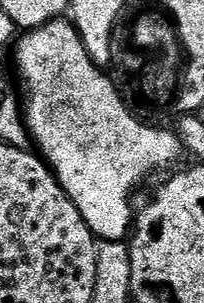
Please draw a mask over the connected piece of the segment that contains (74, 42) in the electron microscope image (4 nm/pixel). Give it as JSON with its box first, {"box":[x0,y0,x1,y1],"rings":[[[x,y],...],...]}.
{"box":[16,18,183,241],"rings":[[[58,18],[42,28],[28,29],[16,41],[16,48],[17,72],[21,75],[22,86],[25,87],[24,121],[32,143],[35,146],[37,143],[36,151],[49,165],[71,202],[75,202],[79,214],[83,214],[93,235],[104,241],[124,241],[135,223],[133,191],[148,176],[153,176],[164,168],[174,167],[172,164],[180,158],[181,150],[183,151],[181,137],[176,131],[152,128],[139,117],[133,116],[132,110],[125,105],[120,90],[105,73],[108,71],[91,58],[77,27],[68,19]]]}

